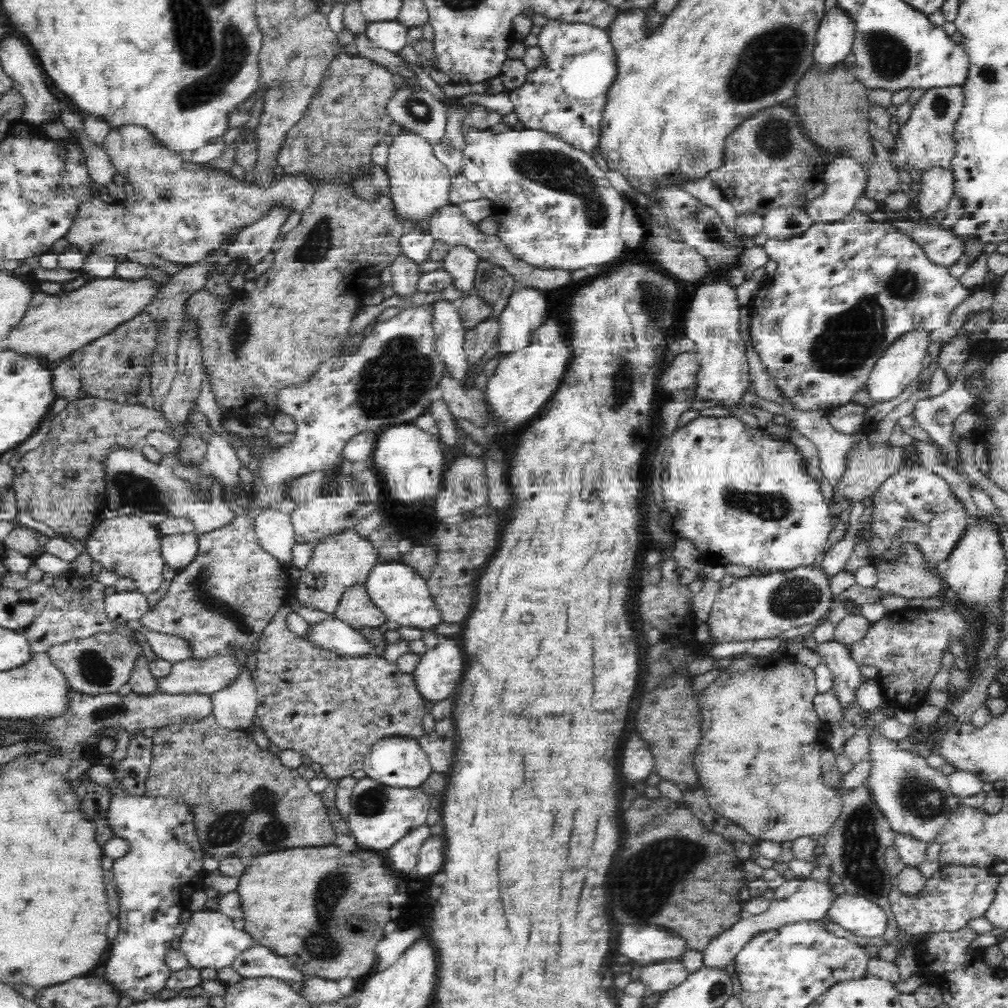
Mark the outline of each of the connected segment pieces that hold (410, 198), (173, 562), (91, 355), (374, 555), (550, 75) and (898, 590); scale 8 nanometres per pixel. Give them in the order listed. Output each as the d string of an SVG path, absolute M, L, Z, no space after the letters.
M402 127L400 134L394 136L385 169L390 181L390 198L407 227L411 227L412 223L428 222L428 216L432 216L438 208L449 205L447 200L452 174L446 165L438 160L430 141L417 132Z
M194 530L163 536L160 546L165 564L176 573L192 564L198 556L198 536Z
M140 312L91 344L75 351L69 358L74 369L78 371L80 390L86 392L86 396L123 401L130 395L130 388L138 388L144 370L149 369L154 348L155 324L146 313Z
M355 527L323 536L315 543L310 562L301 571L295 589L295 602L304 608L318 609L331 615L347 588L365 584L370 571L377 565L378 558L378 547L360 535Z
M548 19L541 27L537 37L537 46L542 52L542 64L526 73L523 83L508 95L514 105L514 112L526 130L546 131L560 137L564 142L594 157L598 151L601 133L601 120L607 92L617 76L616 53L610 41L609 31L593 24L578 21L560 21Z
M904 544L902 549L900 560L892 566L877 564L873 560L872 564L878 571L874 588L905 598L907 602L939 595L945 589L944 566L938 564L938 576L932 576L925 570L922 555L911 544Z

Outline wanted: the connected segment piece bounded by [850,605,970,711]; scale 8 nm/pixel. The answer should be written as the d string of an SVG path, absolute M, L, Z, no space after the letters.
M946 606L938 612L924 612L908 608L896 614L886 614L871 626L862 640L852 644L852 656L860 666L875 666L878 680L885 690L887 703L894 709L913 711L925 702L931 678L942 665L944 650L948 650L948 639L954 637L962 642L970 625L955 606Z

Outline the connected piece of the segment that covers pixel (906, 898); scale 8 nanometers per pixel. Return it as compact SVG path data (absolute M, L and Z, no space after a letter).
M946 866L929 876L922 890L913 895L893 886L887 899L900 932L908 936L937 932L959 931L974 918L985 916L993 901L1000 875L993 876L990 868Z

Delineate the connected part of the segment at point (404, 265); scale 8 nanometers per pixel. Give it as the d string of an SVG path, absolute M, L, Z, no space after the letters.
M398 254L390 266L395 294L402 298L412 298L417 293L419 264L406 254Z

